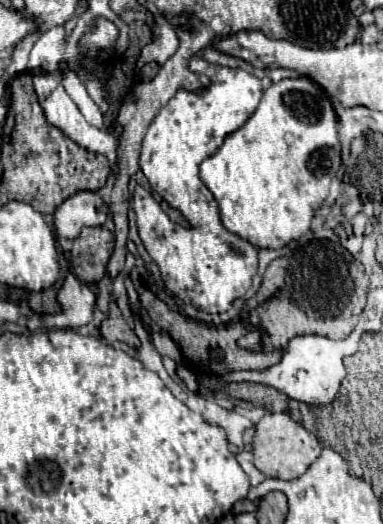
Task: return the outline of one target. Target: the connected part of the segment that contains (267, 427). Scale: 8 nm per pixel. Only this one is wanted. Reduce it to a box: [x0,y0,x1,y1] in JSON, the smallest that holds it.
[253,412,321,480]

